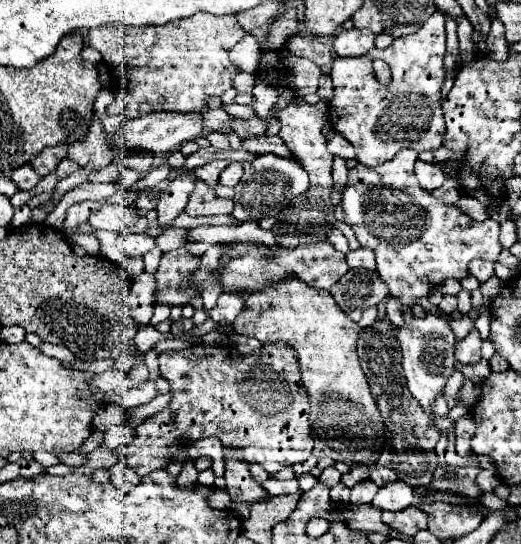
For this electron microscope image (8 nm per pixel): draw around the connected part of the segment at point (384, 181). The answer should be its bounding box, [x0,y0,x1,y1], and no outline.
[344,148,502,312]

